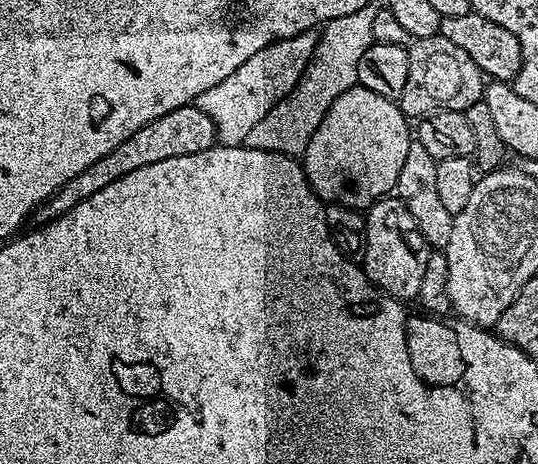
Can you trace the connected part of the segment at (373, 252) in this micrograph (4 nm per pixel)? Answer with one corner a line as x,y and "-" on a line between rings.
399,197
378,200
367,208
362,238
364,238
362,266
368,280
391,299
415,300
422,289
422,273
426,273
430,248
417,231
414,217
410,217
410,209
406,209
406,205

